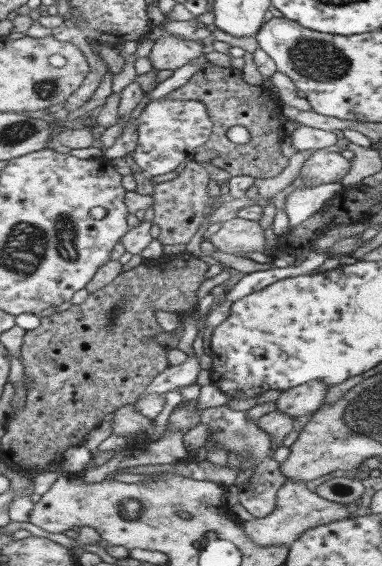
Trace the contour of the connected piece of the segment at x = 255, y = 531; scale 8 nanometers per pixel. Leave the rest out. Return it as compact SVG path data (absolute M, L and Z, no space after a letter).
M286 480L286 482L277 491L277 505L268 517L256 518L253 521L239 520L242 529L247 532L251 542L259 546L273 546L273 544L287 544L290 546L301 536L301 533L313 526L327 524L331 521L340 521L348 518L349 509L344 501L336 502L329 499L323 499L317 492L310 491L306 482L301 480Z

